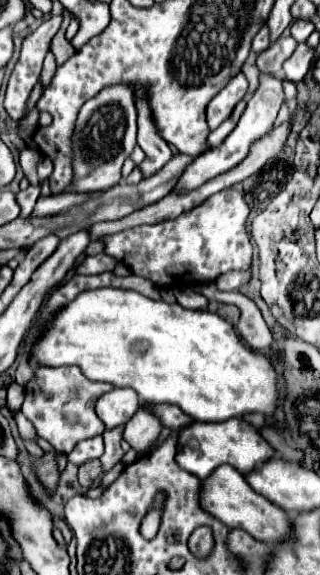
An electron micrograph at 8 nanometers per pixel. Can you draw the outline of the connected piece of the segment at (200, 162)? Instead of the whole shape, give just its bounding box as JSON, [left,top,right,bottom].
[174,73,284,191]

